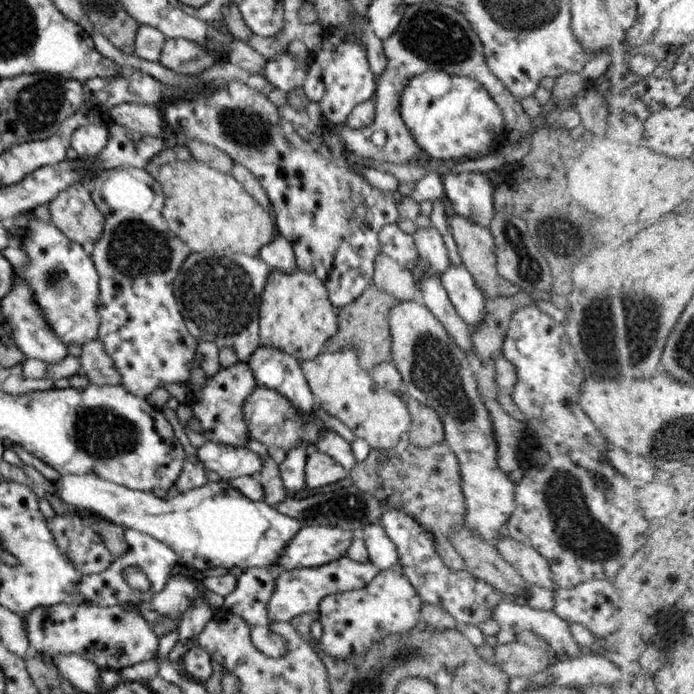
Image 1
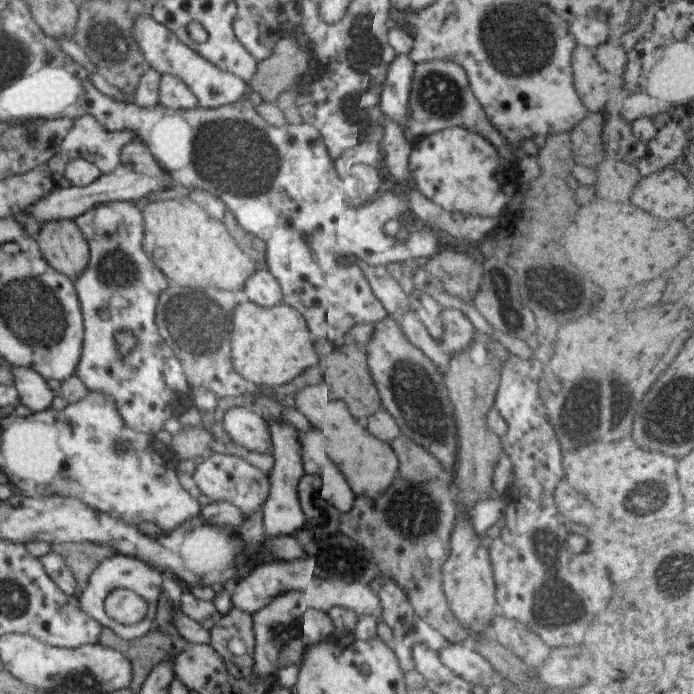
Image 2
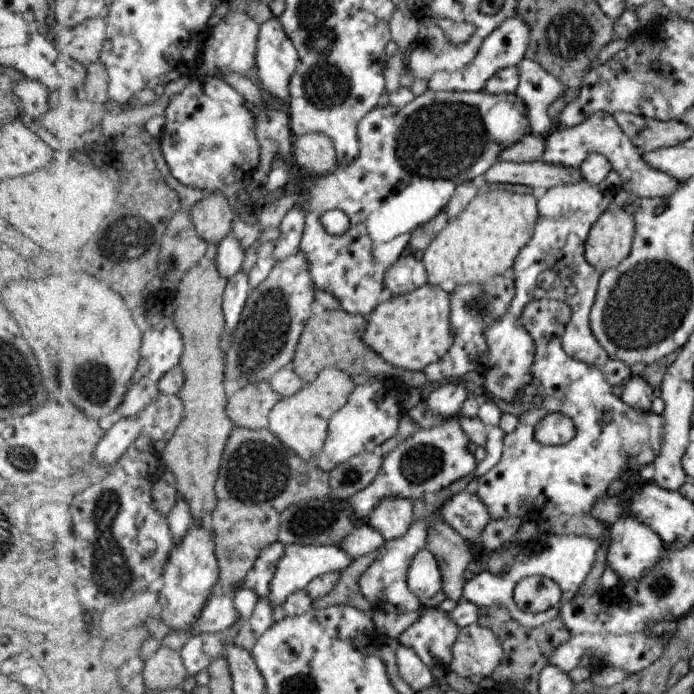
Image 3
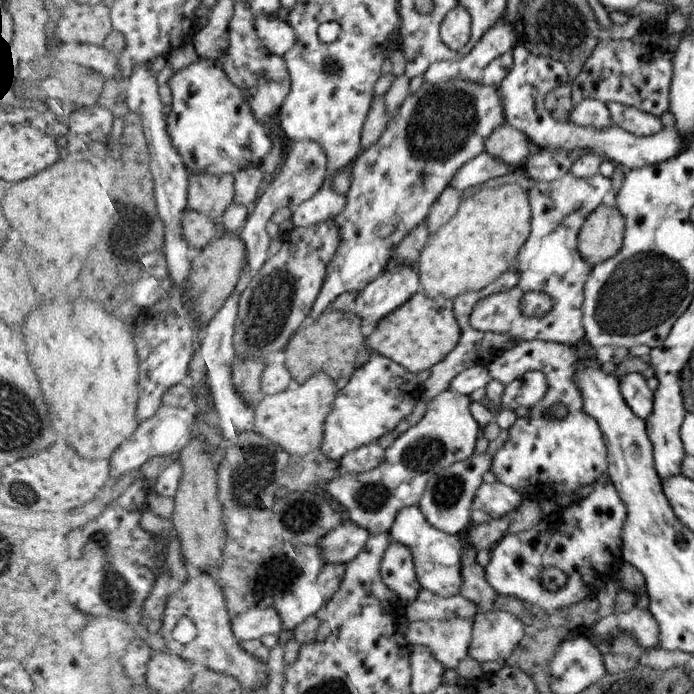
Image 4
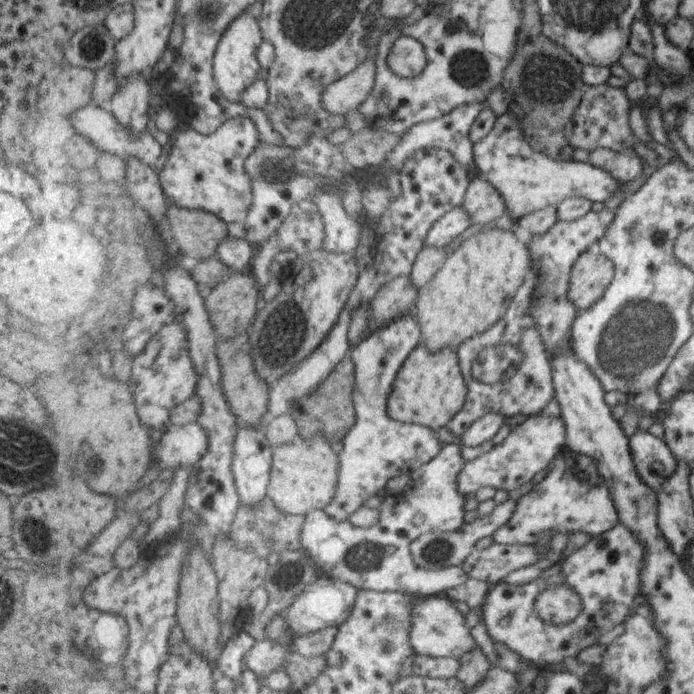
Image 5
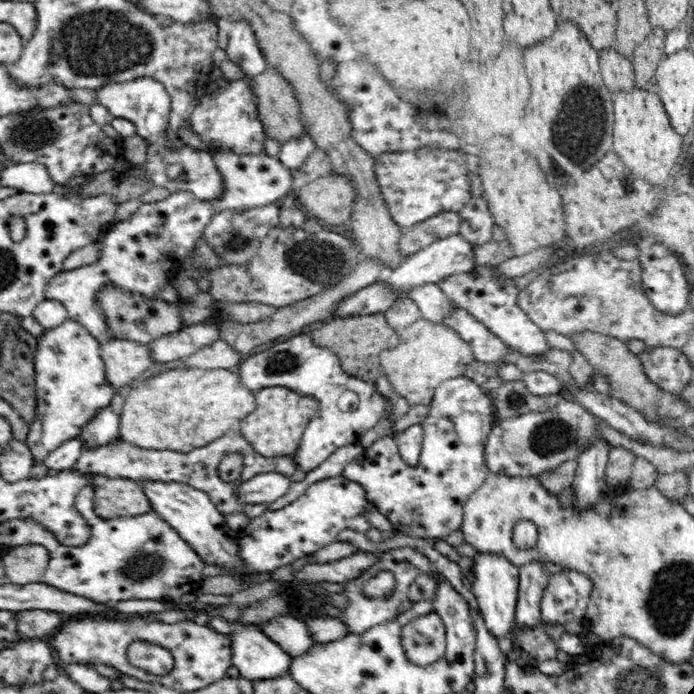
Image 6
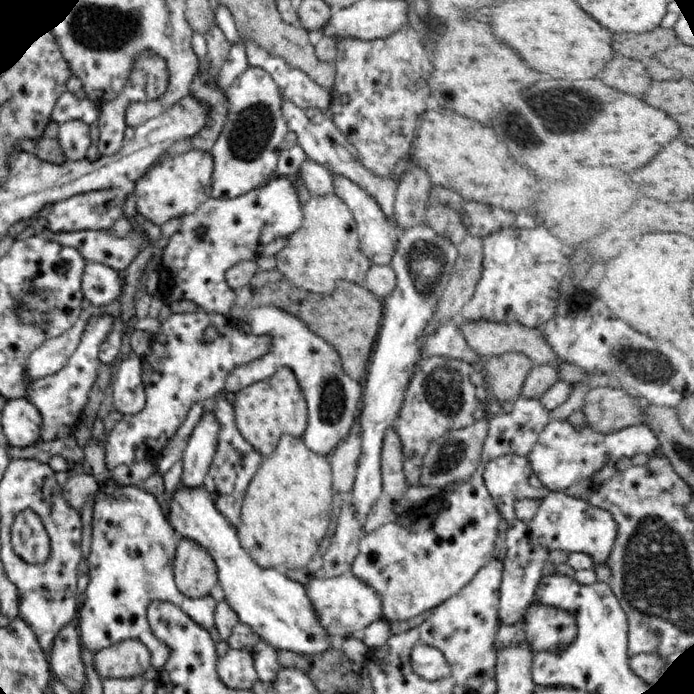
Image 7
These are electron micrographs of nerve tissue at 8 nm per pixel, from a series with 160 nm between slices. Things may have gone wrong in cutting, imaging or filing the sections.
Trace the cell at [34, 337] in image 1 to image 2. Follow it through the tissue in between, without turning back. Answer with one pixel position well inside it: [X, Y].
[34, 392]

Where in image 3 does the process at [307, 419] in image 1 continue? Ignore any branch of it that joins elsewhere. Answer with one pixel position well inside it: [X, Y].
[449, 400]

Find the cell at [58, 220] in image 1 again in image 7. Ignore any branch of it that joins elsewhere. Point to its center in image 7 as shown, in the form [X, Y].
[192, 568]

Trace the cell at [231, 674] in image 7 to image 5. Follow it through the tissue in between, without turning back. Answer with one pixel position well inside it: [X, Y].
[626, 166]

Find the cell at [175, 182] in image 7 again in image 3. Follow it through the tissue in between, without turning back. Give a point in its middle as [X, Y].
[325, 676]

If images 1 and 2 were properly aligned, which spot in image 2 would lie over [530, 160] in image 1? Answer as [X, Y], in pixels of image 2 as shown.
[528, 217]

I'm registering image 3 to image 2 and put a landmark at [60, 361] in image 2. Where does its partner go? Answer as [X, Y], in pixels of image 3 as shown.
[613, 349]

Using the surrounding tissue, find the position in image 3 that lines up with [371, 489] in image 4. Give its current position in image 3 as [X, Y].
[368, 498]

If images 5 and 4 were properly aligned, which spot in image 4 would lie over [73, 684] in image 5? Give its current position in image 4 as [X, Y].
[69, 631]

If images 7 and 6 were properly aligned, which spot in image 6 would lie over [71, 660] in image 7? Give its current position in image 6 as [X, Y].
[20, 612]

